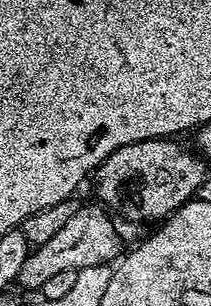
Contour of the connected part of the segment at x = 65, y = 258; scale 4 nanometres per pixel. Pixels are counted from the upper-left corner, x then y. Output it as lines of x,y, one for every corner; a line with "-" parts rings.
75,207
72,218
56,230
48,242
31,247
28,258
24,258
24,266
20,266
20,274
16,281
17,287
34,288
40,290
52,274
57,274
63,270
84,270
97,264
110,264
117,261
123,255
124,247
118,241
118,232
114,229
111,213
105,207
82,208

